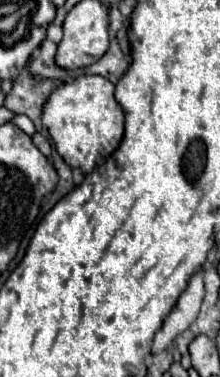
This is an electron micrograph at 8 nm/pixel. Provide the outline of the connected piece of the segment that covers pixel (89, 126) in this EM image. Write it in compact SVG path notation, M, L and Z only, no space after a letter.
M80 75L50 93L42 109L42 123L60 157L70 167L80 167L84 173L90 173L118 149L124 135L124 109L114 99L114 83L100 75Z

